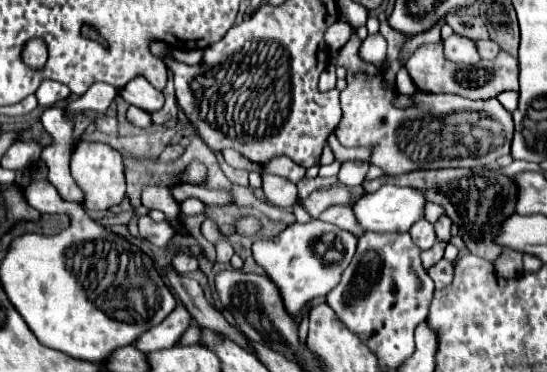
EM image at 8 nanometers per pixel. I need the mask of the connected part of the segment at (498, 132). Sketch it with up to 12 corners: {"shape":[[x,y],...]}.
{"shape":[[353,33],[343,147],[373,145],[387,175],[481,169],[507,155],[497,101],[417,93],[395,109]]}

